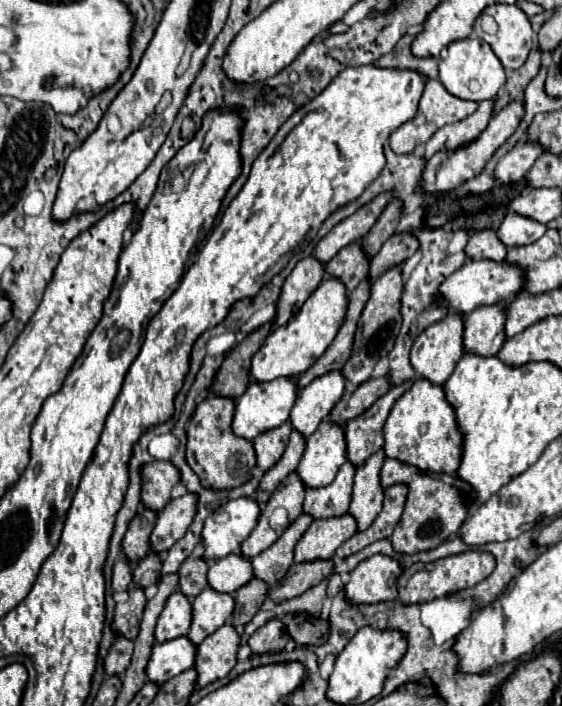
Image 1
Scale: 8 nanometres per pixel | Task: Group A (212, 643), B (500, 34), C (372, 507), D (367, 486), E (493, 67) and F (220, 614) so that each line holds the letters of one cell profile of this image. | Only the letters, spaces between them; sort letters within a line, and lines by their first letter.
A
B
C D
E
F

